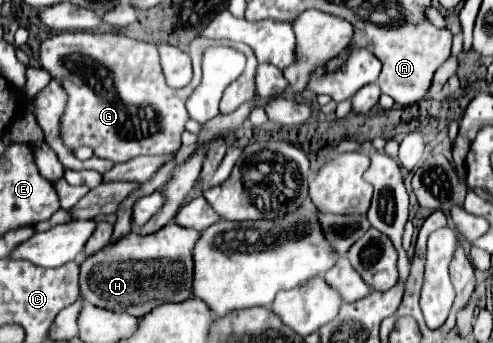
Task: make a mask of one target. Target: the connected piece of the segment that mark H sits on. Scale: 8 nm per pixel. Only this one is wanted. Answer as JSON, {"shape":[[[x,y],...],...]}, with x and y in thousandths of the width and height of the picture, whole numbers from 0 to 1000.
{"shape":[[[353,647],[304,688],[268,676],[260,694],[243,694],[243,706],[215,717],[215,729],[195,735],[162,770],[162,851],[170,857],[170,875],[191,892],[260,910],[276,927],[304,915],[325,886],[373,880],[394,863],[389,729],[402,694],[402,671],[373,665]]]}

